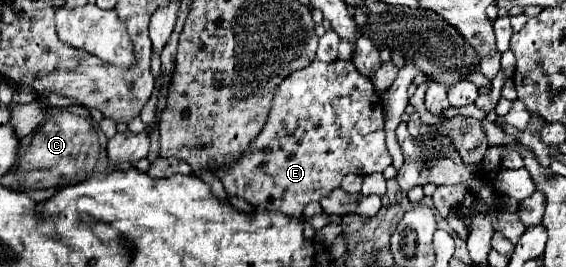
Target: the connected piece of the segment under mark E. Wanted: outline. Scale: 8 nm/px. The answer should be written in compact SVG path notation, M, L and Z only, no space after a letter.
M315 59L315 61L311 61L305 69L299 69L299 71L295 71L295 73L291 73L291 75L279 85L279 89L277 89L277 93L275 93L275 99L271 101L269 119L267 119L265 127L261 129L261 133L255 137L253 145L249 145L249 147L243 151L243 155L237 159L237 163L233 163L233 165L215 165L215 173L217 173L217 177L221 179L221 183L223 183L225 191L227 191L227 195L241 197L241 199L245 199L245 201L251 203L251 205L263 205L263 207L269 209L269 211L281 211L281 213L285 213L285 215L289 215L289 217L301 217L303 207L305 207L307 203L311 203L311 201L321 201L323 197L327 197L331 191L335 191L335 189L341 185L341 179L343 179L345 175L349 175L349 173L353 173L353 175L381 173L381 171L385 171L385 167L389 167L389 165L391 165L391 155L389 155L389 151L387 151L387 147L385 147L383 101L381 101L381 97L375 93L373 85L371 85L371 79L369 79L369 77L363 77L363 75L355 69L353 61L339 61L339 59L337 59L337 61L325 63L325 61Z

